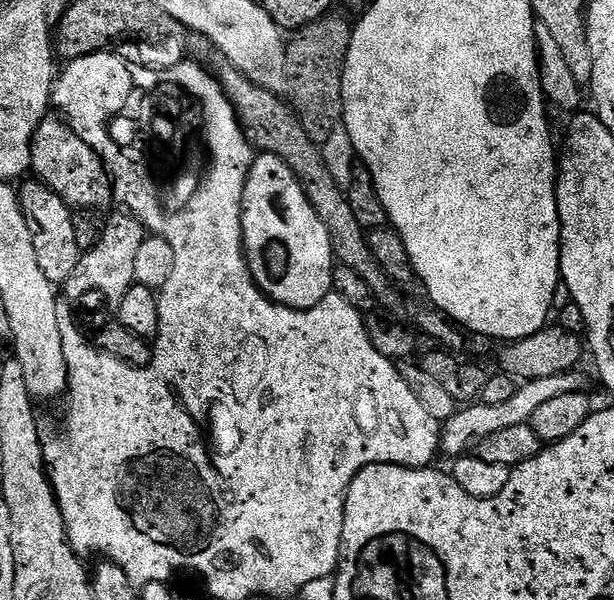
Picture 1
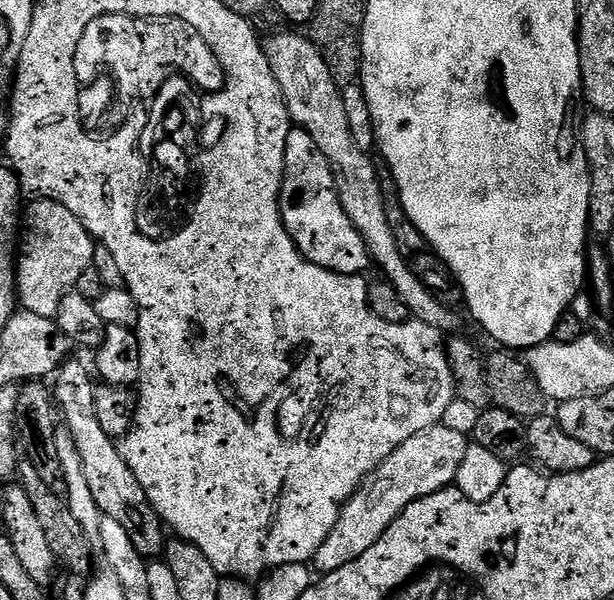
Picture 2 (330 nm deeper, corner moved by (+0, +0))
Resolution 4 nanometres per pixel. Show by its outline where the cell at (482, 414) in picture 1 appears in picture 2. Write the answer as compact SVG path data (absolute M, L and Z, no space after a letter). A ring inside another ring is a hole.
M443 426L427 428L414 434L414 438L406 438L406 442L387 456L342 505L334 530L330 530L326 542L318 546L314 557L315 571L327 574L342 570L342 566L362 558L362 554L382 538L382 534L415 500L449 487L456 479L462 458L466 458L469 443L468 436Z

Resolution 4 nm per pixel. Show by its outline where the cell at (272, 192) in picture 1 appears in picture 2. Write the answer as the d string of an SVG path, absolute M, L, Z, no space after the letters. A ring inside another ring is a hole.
M304 128L288 129L285 148L284 183L280 190L280 216L283 226L304 257L331 272L359 276L370 268L368 247L362 234L350 222L340 205L336 178L327 158L318 150L318 142Z

